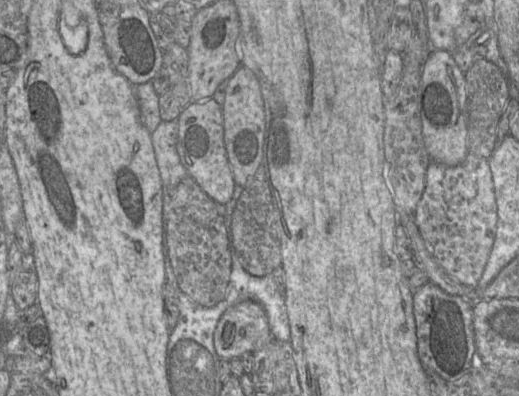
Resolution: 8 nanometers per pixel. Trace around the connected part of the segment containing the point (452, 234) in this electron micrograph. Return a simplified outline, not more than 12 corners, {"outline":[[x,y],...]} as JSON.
{"outline":[[488,159],[431,161],[413,215],[476,288],[498,217]]}

